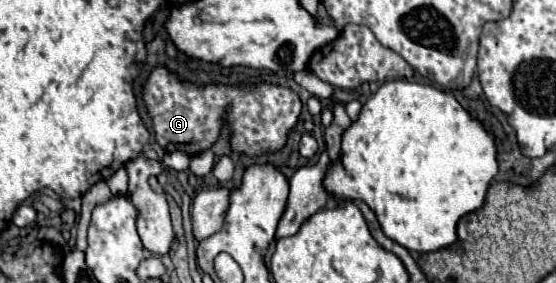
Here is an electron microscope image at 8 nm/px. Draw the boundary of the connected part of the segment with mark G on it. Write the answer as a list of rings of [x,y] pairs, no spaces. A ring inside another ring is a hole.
[[[157,67],[149,75],[145,87],[143,87],[143,101],[147,103],[147,109],[153,117],[155,137],[157,143],[165,151],[185,149],[195,153],[201,153],[209,149],[221,129],[223,113],[229,109],[229,125],[233,131],[231,145],[239,153],[247,155],[261,155],[265,151],[277,151],[285,145],[287,133],[295,127],[297,117],[301,113],[303,103],[299,97],[287,89],[287,87],[273,87],[273,85],[259,85],[255,89],[233,89],[233,87],[197,87],[177,81],[173,75],[169,75],[167,69]]]

